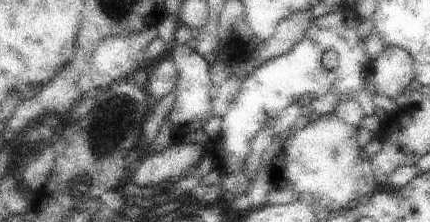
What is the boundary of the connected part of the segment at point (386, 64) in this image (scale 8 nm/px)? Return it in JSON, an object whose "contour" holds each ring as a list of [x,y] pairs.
{"contour":[[[388,45],[382,55],[370,63],[368,73],[376,93],[392,99],[396,99],[408,85],[414,85],[412,57],[394,45]]]}

